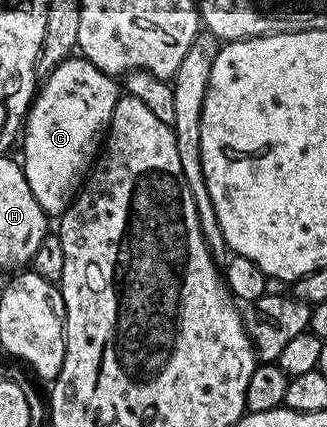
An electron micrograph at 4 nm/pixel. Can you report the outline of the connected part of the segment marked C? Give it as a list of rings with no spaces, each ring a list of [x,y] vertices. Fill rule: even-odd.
[[[71,58],[45,75],[26,114],[24,131],[20,136],[22,156],[20,163],[28,186],[48,214],[61,214],[70,207],[78,195],[96,157],[104,143],[107,127],[112,118],[112,110],[120,95],[115,77],[100,71],[92,62],[84,58]]]

